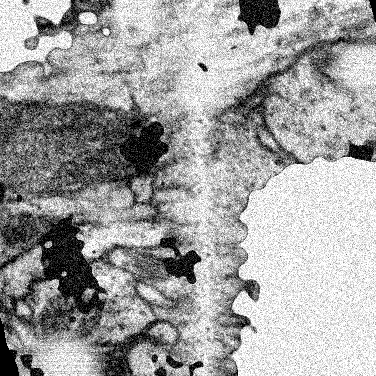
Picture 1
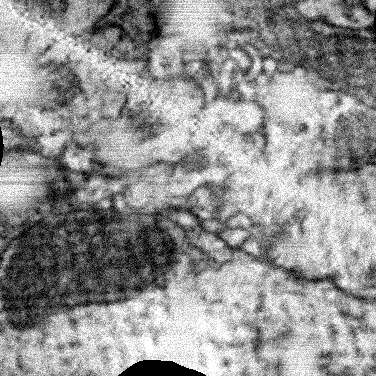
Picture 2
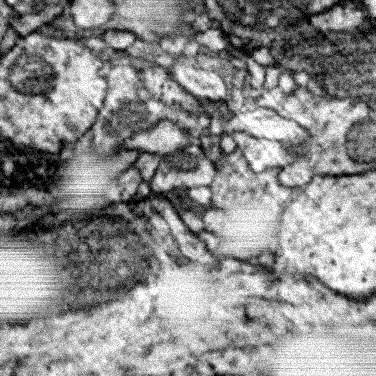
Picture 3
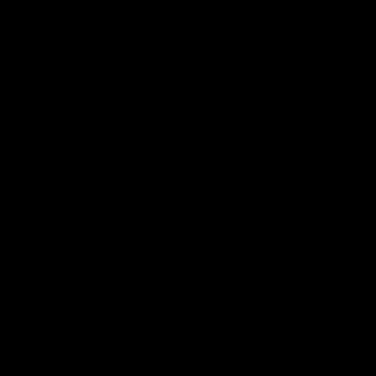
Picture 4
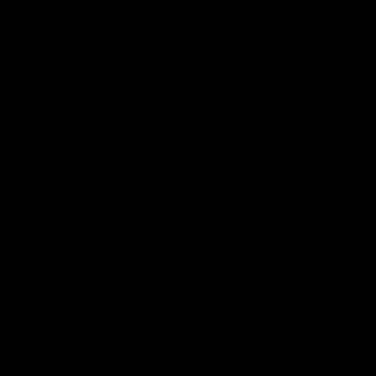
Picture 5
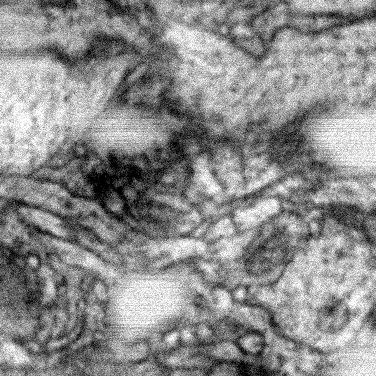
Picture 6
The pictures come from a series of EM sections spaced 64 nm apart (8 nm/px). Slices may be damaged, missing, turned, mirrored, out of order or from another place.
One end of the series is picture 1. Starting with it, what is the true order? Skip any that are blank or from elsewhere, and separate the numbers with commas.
1, 2, 3, 6

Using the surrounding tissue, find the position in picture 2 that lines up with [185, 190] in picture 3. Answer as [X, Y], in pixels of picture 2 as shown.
[203, 190]

